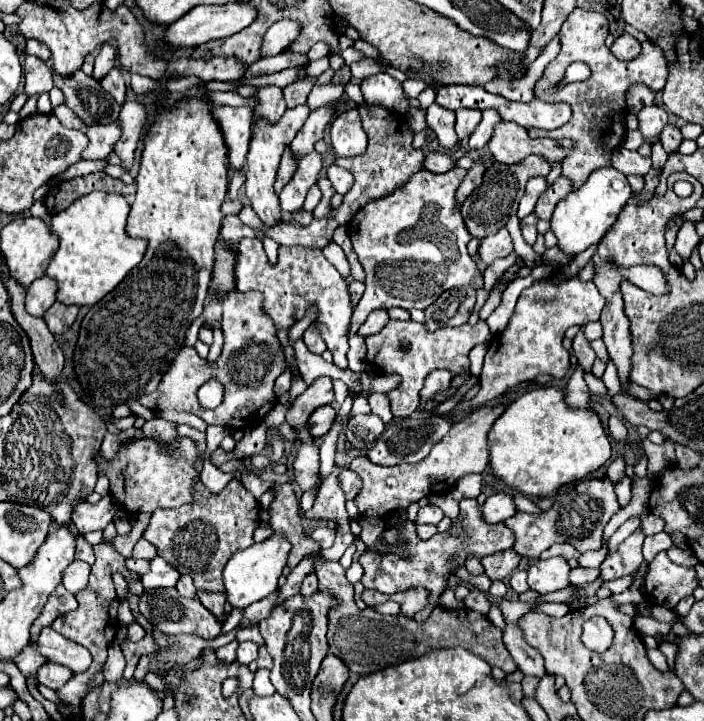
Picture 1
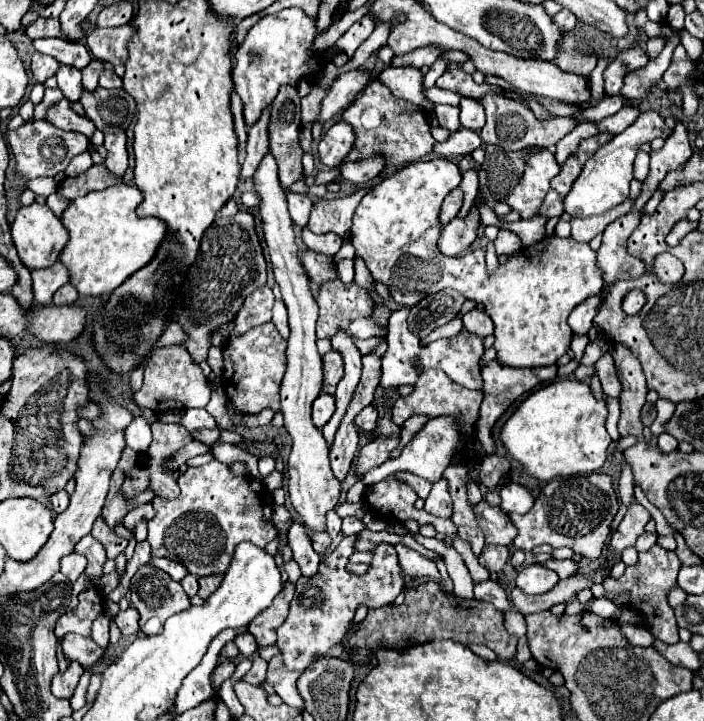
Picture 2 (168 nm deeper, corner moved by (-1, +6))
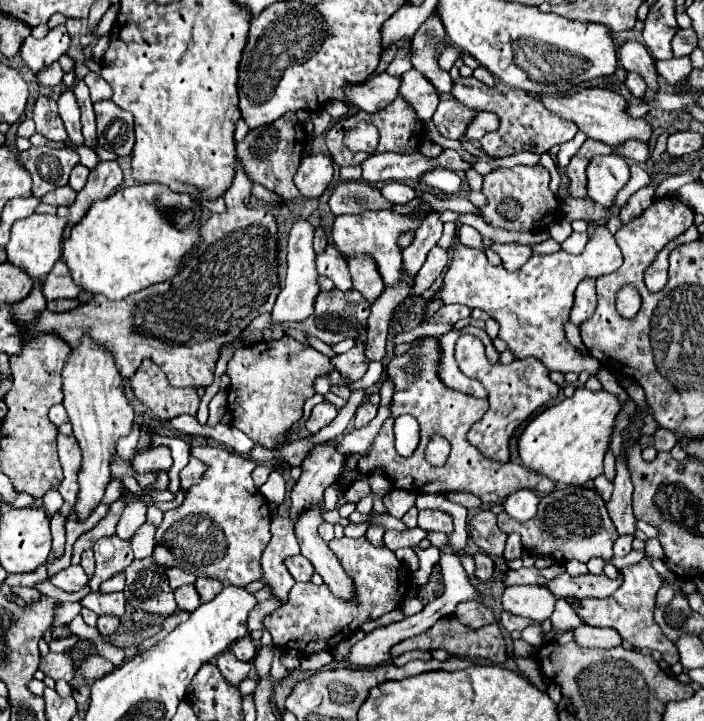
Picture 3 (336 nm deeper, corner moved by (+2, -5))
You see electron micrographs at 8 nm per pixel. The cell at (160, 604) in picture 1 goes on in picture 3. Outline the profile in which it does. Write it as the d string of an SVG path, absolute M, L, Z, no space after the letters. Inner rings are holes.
M148 556L134 560L124 574L124 596L132 608L142 608L154 616L168 616L176 612L176 600L168 584L166 568L154 558Z

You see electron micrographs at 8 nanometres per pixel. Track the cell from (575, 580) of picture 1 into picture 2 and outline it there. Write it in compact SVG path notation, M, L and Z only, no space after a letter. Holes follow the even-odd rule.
M547 559L545 565L553 571L557 571L559 579L567 579L571 577L573 573L577 573L577 561L575 559L565 559L565 561L559 561L559 559Z

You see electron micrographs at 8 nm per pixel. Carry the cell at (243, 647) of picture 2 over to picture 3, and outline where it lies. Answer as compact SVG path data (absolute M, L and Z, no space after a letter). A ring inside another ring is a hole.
M244 636L242 640L236 640L236 642L232 644L232 652L236 654L238 660L250 662L250 660L256 656L258 646L256 646L256 642L254 642L250 636Z

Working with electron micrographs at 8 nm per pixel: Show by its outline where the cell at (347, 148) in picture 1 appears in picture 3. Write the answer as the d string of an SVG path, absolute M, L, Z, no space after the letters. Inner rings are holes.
M326 154L304 156L294 176L294 184L302 196L320 198L328 188L332 176L334 176L334 168L330 156Z

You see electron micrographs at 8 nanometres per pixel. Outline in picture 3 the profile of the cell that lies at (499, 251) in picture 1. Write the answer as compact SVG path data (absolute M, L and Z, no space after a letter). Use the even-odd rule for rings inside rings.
M492 244L492 250L500 254L502 266L510 272L522 268L532 256L532 246L524 246L524 244Z

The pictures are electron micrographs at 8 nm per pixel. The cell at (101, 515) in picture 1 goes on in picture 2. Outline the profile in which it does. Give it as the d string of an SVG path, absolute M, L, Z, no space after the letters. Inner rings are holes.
M63 489L63 491L57 491L57 493L51 497L51 507L53 507L55 513L65 511L67 505L69 505L69 495L67 495L65 489Z

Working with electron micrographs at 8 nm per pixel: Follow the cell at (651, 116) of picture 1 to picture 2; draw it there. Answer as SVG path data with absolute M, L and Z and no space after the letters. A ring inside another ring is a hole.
M645 111L639 119L627 127L623 133L615 135L607 145L597 149L597 153L585 163L581 175L573 183L565 197L565 213L575 219L585 219L591 215L603 215L623 203L629 197L629 183L633 179L633 159L643 143L651 143L657 137L669 137L663 117L657 111Z

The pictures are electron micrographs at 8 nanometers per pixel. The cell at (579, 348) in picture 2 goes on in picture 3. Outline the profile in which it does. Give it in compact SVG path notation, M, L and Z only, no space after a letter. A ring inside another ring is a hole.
M568 320L568 322L564 324L564 332L566 332L566 340L568 340L574 348L578 348L578 350L586 352L584 344L582 344L582 340L580 340L580 330L578 330L578 326L576 326L576 324L572 324L572 322Z

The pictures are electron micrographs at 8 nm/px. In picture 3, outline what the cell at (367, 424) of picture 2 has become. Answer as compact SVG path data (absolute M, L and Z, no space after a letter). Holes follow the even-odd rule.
M364 402L364 404L356 410L354 426L356 426L356 428L366 426L366 424L376 416L376 412L378 412L378 406L376 406L376 404L372 404L372 402Z

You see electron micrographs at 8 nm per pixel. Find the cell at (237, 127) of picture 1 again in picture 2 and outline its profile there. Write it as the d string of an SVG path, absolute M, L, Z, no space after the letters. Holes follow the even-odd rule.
M291 7L283 9L275 15L263 17L245 37L245 41L235 51L235 67L233 67L233 83L243 101L243 117L245 125L251 127L261 111L277 97L277 91L283 83L297 85L301 77L313 79L313 69L317 59L321 61L321 53L313 53L311 45L317 37L317 25L305 11Z

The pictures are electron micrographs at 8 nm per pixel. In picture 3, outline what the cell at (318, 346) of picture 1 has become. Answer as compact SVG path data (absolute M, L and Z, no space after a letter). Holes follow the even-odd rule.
M332 290L332 292L320 292L318 294L318 300L314 304L314 314L310 316L310 320L306 322L286 322L270 329L263 330L263 340L270 342L273 340L281 339L289 328L302 330L302 332L308 332L316 338L320 338L322 342L326 344L336 344L344 338L362 338L362 334L366 334L366 320L370 316L370 302L356 290L350 290L350 292L342 292L342 290Z

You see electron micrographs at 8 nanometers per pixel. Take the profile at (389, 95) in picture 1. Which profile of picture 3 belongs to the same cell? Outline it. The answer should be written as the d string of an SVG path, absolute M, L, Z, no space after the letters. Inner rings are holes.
M408 70L406 74L402 74L402 88L400 94L408 100L408 104L412 104L412 108L416 110L420 120L430 120L432 114L438 108L438 92L432 86L430 80L426 80L424 74L420 74L418 70Z

